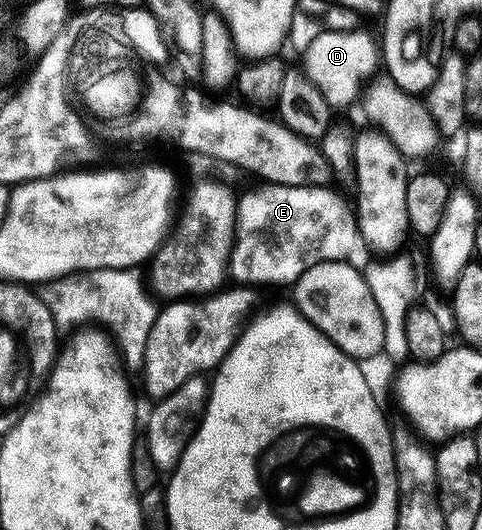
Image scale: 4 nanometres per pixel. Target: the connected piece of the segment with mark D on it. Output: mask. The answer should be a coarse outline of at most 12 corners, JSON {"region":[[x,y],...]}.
{"region":[[365,29],[320,32],[303,70],[333,109],[361,98],[382,47]]}

